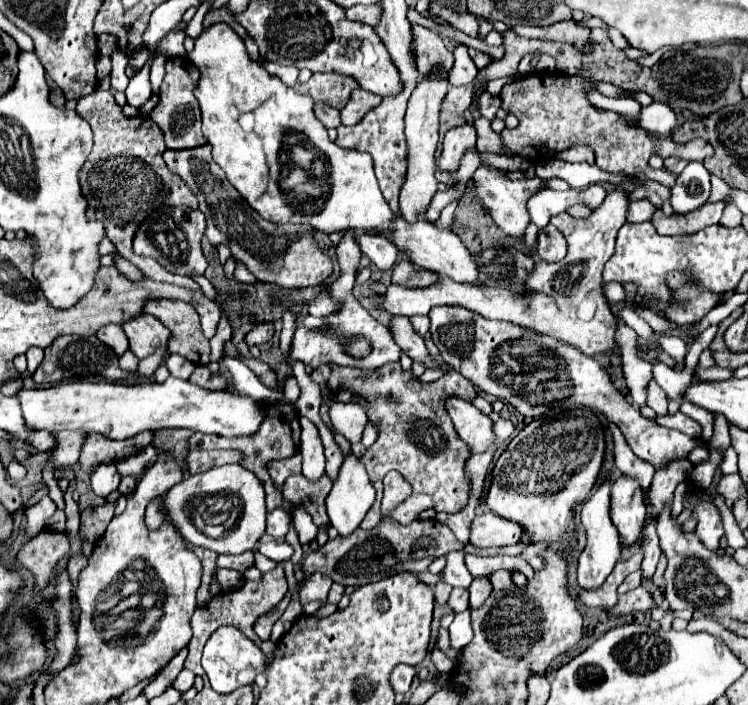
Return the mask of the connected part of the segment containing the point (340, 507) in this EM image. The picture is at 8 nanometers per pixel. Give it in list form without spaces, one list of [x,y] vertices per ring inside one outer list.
[[[347,454],[325,500],[331,526],[337,528],[341,536],[349,536],[355,528],[359,528],[373,502],[375,488],[371,486],[361,458]]]

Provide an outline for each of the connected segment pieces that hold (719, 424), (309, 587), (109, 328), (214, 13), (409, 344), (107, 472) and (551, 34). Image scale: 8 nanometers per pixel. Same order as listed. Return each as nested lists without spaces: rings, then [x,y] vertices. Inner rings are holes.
[[[715,416],[715,432],[713,432],[713,438],[709,442],[709,450],[715,450],[715,448],[721,448],[721,450],[727,450],[731,444],[731,436],[729,436],[729,424],[724,416]]]
[[[315,572],[315,576],[311,576],[311,580],[307,580],[303,586],[301,586],[301,604],[305,606],[307,602],[311,600],[319,600],[319,602],[327,602],[327,592],[331,588],[333,580],[329,576],[323,576],[319,572]]]
[[[107,324],[105,328],[101,328],[97,332],[97,338],[107,344],[117,356],[123,356],[123,352],[129,348],[129,340],[123,332],[123,328],[119,328],[119,324]]]
[[[217,8],[217,10],[211,10],[211,12],[207,12],[207,16],[205,16],[205,20],[203,20],[203,26],[205,28],[209,28],[209,26],[213,26],[213,24],[227,24],[227,26],[231,26],[237,34],[239,34],[239,38],[241,40],[245,40],[247,38],[247,34],[245,34],[245,30],[231,18],[231,14],[225,10],[225,8]]]
[[[395,316],[391,320],[391,332],[397,340],[397,344],[401,346],[401,350],[415,362],[423,364],[425,368],[441,368],[441,362],[439,360],[433,360],[423,338],[413,330],[409,318],[403,318],[403,316]]]
[[[101,464],[97,468],[97,472],[91,474],[91,486],[93,486],[95,494],[103,496],[103,498],[107,494],[111,494],[113,490],[117,490],[119,482],[121,482],[121,476],[119,476],[115,464]]]
[[[559,22],[559,24],[551,24],[551,26],[543,26],[543,28],[529,28],[529,26],[517,26],[511,28],[513,32],[517,32],[519,36],[525,38],[539,38],[539,40],[555,40],[555,42],[573,42],[577,48],[585,48],[589,46],[589,28],[583,28],[579,24],[571,22]]]

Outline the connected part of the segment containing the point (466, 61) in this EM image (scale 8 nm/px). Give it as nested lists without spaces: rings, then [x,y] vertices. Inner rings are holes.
[[[459,44],[455,48],[455,66],[451,70],[451,76],[449,76],[449,84],[451,86],[461,86],[461,84],[471,84],[477,76],[477,66],[473,64],[471,56],[467,54],[467,46],[465,44]]]

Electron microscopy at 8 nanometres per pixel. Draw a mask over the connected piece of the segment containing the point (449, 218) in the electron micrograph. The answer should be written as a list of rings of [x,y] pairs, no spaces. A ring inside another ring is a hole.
[[[449,202],[449,204],[443,208],[441,218],[435,222],[435,226],[439,226],[439,228],[451,228],[451,224],[453,224],[453,210],[455,210],[455,206],[457,206],[457,202]]]

